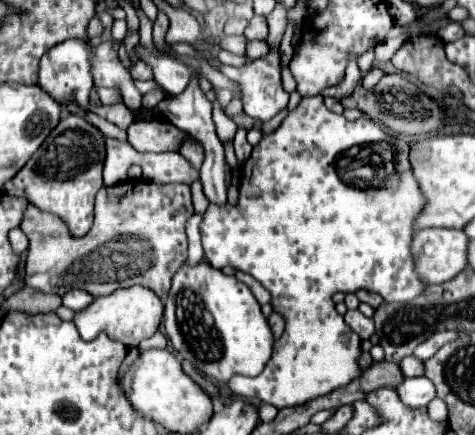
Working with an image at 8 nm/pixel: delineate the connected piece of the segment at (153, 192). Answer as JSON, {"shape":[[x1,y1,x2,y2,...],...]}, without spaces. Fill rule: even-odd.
{"shape":[[142,178,102,186,96,194,94,226,82,238,70,236,58,216,44,214,30,204,20,224,30,240,26,284,60,296,72,288,82,288,92,296,108,296,118,288,140,284,164,300,172,276,188,258,184,224,192,214,188,184,156,184]]}

